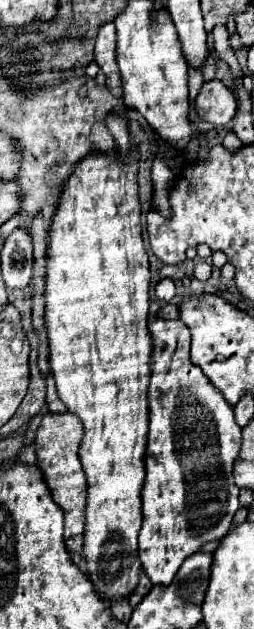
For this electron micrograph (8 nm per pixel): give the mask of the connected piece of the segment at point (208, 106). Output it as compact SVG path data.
M217 79L203 83L195 103L197 103L199 117L213 125L227 125L237 113L237 99L233 91L229 91Z

